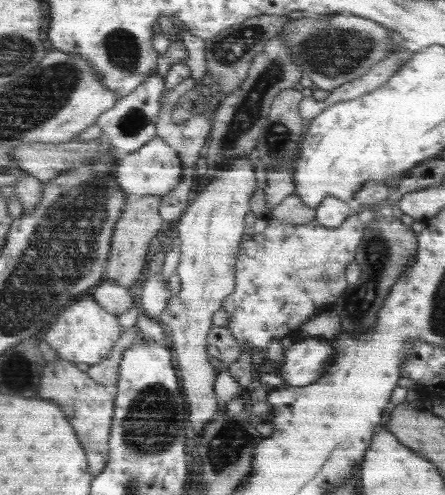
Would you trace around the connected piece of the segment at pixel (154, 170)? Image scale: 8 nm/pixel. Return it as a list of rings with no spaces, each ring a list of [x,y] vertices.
[[[156,136],[156,139],[142,149],[119,158],[114,174],[116,182],[120,182],[122,188],[128,192],[128,196],[133,199],[150,194],[169,194],[182,183],[182,156],[178,149],[164,141],[162,137]]]

